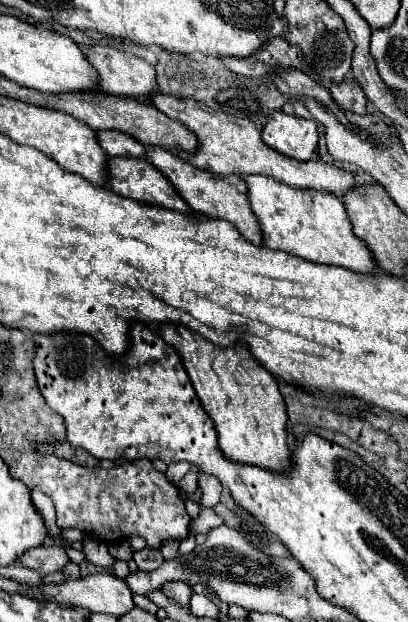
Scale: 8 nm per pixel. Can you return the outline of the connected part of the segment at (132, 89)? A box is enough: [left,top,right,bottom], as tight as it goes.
[88,46,156,96]

